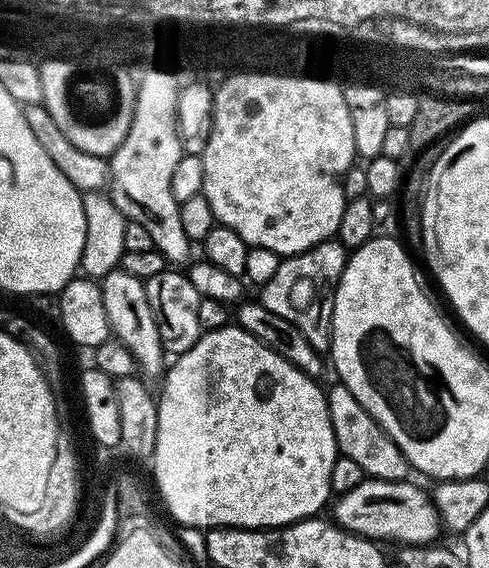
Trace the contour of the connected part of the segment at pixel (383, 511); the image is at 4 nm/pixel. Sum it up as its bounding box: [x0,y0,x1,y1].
[331,479,442,546]

